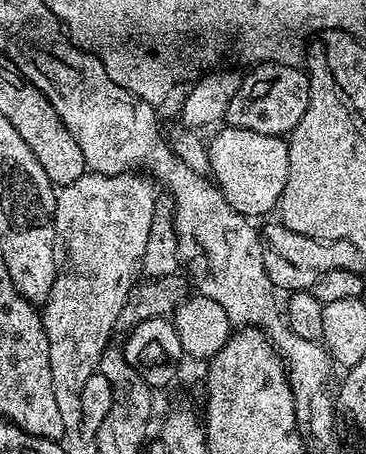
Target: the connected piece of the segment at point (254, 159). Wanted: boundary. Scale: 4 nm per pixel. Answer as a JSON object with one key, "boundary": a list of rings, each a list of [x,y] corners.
{"boundary":[[[226,125],[212,139],[208,139],[210,175],[221,195],[244,218],[257,220],[260,214],[278,209],[281,193],[287,184],[289,144],[284,137],[260,134]]]}

